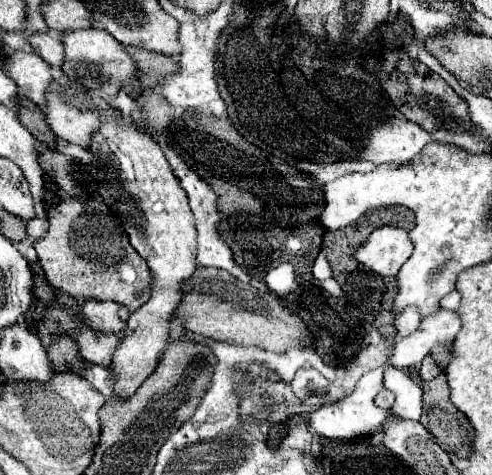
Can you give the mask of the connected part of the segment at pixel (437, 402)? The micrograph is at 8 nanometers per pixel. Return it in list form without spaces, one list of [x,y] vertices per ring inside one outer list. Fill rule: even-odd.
[[[414,367],[414,373],[410,373],[424,389],[424,407],[422,407],[422,417],[420,421],[424,423],[424,427],[430,431],[432,439],[442,447],[446,449],[448,453],[456,453],[458,457],[464,457],[470,453],[470,441],[474,437],[472,433],[472,427],[468,423],[468,419],[450,403],[450,389],[448,389],[448,383],[446,383],[446,375],[440,373],[438,377],[434,377],[432,381],[424,381],[422,375],[420,375],[420,369]]]

